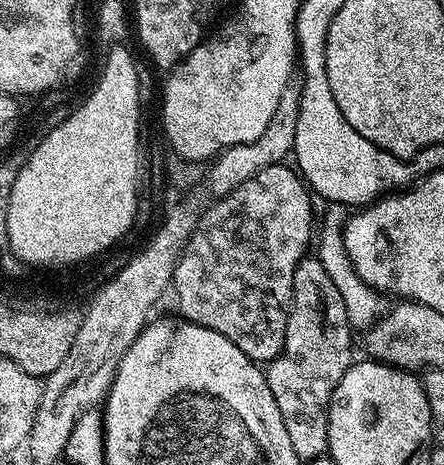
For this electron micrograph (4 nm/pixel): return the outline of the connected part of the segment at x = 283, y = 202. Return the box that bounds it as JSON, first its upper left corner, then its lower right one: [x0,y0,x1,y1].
[173,163,313,365]

